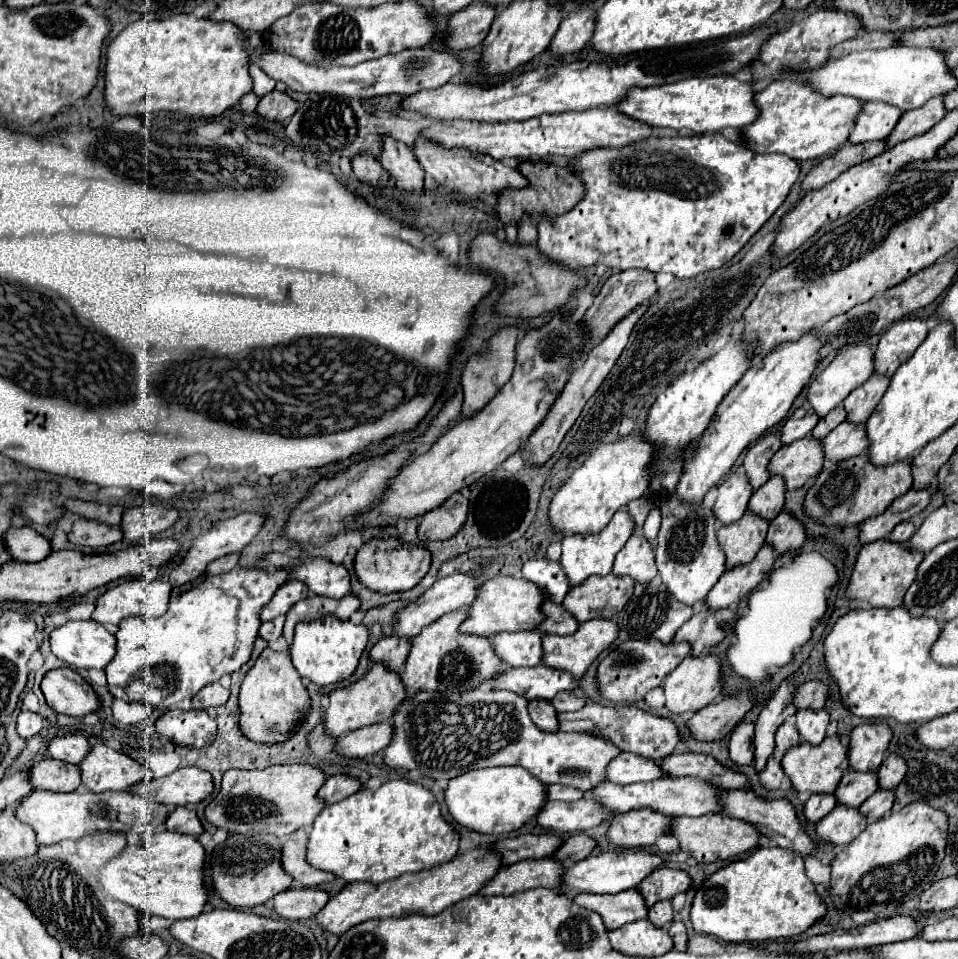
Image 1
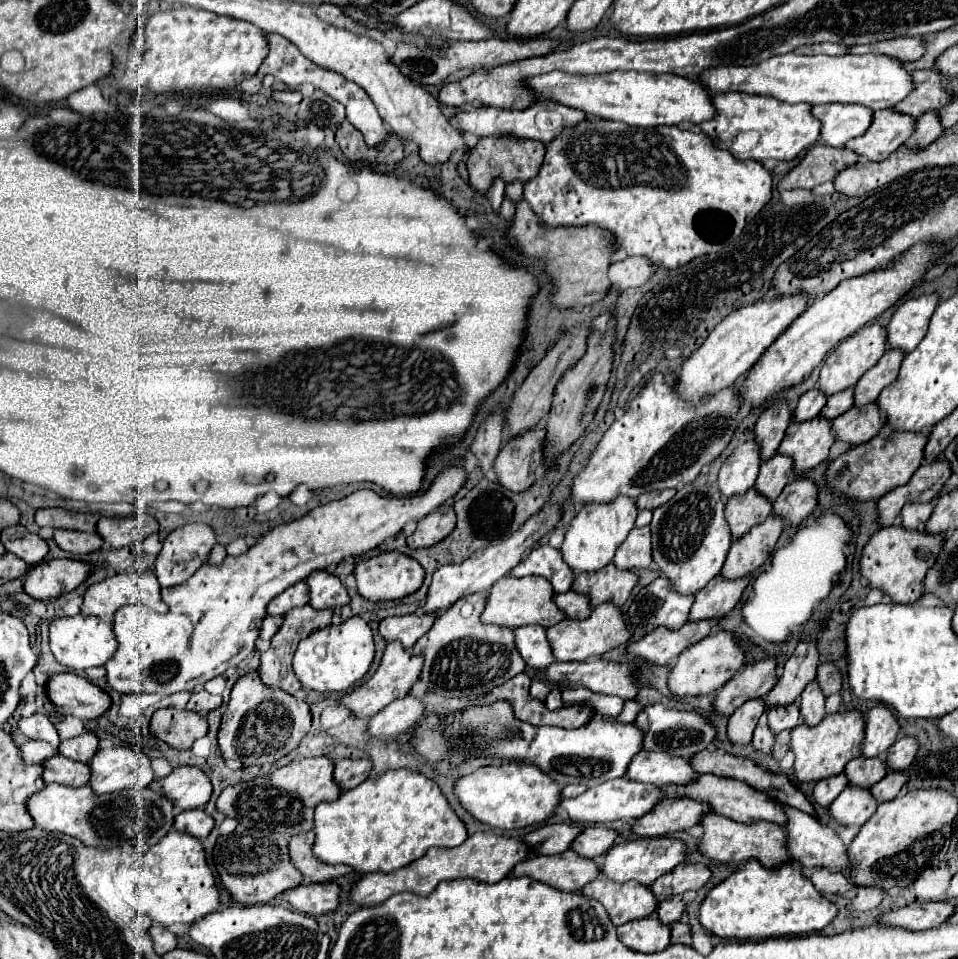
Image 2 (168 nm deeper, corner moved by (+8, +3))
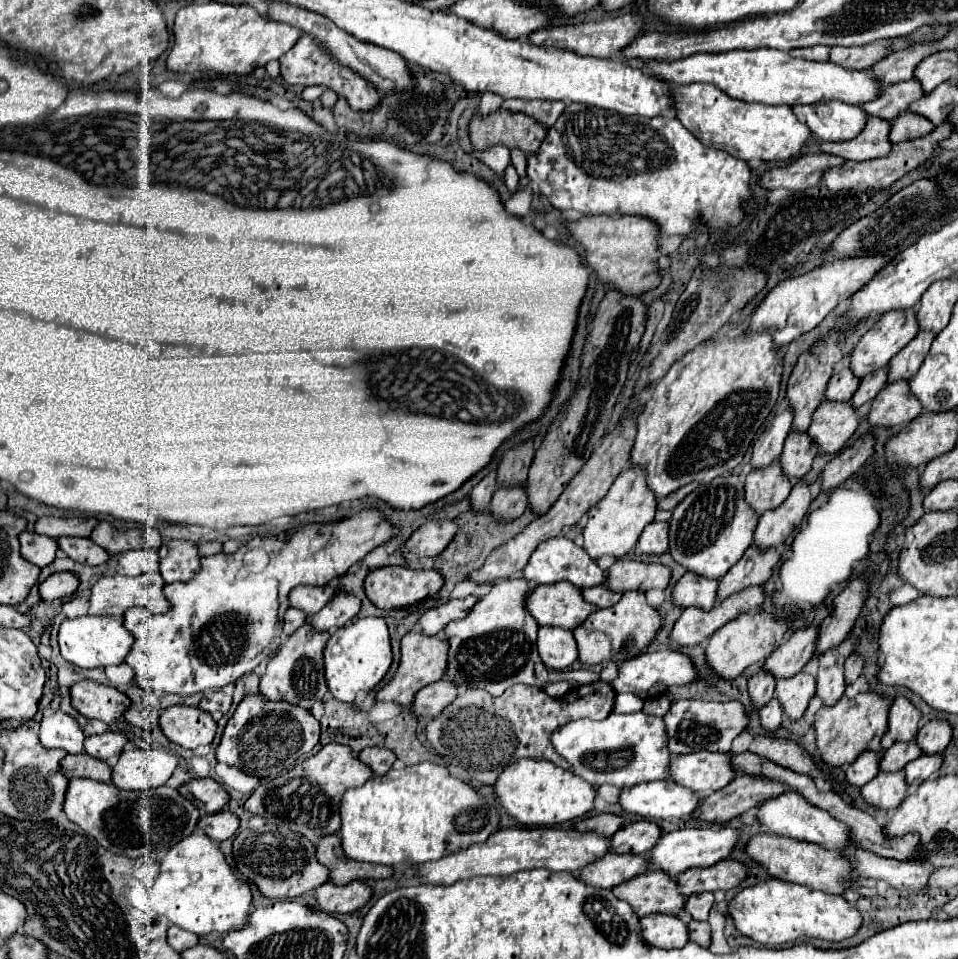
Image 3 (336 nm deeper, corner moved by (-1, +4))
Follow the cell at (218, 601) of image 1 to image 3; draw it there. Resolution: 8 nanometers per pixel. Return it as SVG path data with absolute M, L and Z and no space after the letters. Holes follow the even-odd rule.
M375 507L361 509L357 515L341 521L331 523L309 523L295 531L281 533L277 537L255 537L249 545L241 547L237 553L217 553L213 557L201 559L201 573L195 575L191 581L185 583L171 583L165 585L165 595L171 601L173 609L169 613L153 615L145 607L133 607L125 613L123 625L133 633L135 643L131 653L127 655L125 663L135 671L135 685L139 685L143 691L165 691L165 693L179 693L179 695L193 695L207 689L219 689L227 683L237 681L241 675L253 671L259 661L265 657L267 647L277 639L281 633L281 615L289 607L287 595L297 585L325 585L329 579L345 575L349 567L355 561L361 561L369 551L373 551L379 545L389 543L395 537L395 525ZM251 547L263 547L269 555L269 563L261 573L251 573L243 565L243 555ZM209 643L209 655L205 651L207 663L191 663L191 645L195 647L207 647Z

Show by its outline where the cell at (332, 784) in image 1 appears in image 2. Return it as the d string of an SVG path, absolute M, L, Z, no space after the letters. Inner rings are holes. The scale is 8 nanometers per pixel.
M340 760L336 762L336 780L342 786L342 790L356 788L362 784L370 772L372 772L372 762L370 760Z

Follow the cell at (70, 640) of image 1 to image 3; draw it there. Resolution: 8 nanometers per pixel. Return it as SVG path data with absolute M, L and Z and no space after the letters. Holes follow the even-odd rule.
M85 615L77 619L65 619L59 629L59 649L63 659L81 669L119 665L125 661L131 647L133 647L133 635L129 635L123 623L113 617Z

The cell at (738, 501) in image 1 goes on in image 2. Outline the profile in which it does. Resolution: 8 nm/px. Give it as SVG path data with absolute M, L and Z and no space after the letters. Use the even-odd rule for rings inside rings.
M746 440L722 464L722 470L718 474L718 486L722 496L730 498L734 494L752 488L758 478L758 470L760 470L760 444L756 444L754 440Z

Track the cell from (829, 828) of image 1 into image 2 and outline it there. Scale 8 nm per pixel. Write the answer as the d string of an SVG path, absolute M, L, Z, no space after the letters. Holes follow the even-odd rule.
M848 786L830 804L830 814L846 826L862 826L878 808L876 798L868 788Z

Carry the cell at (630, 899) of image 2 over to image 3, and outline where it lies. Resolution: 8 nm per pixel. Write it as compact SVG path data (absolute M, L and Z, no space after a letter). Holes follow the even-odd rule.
M649 869L617 887L611 889L617 899L629 903L637 917L651 913L679 915L683 909L683 897L679 895L677 883L659 869Z

